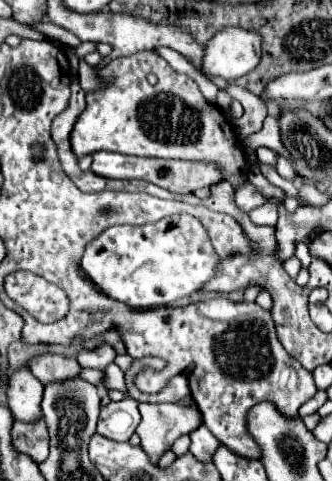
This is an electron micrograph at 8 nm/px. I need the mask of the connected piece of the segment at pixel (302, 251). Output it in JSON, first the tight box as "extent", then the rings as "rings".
{"extent":[295,243,311,269],"rings":[[[297,243],[297,249],[295,249],[295,257],[301,261],[301,267],[303,269],[307,269],[309,267],[309,263],[311,263],[311,253],[309,253],[309,247],[307,247],[307,243]]]}

